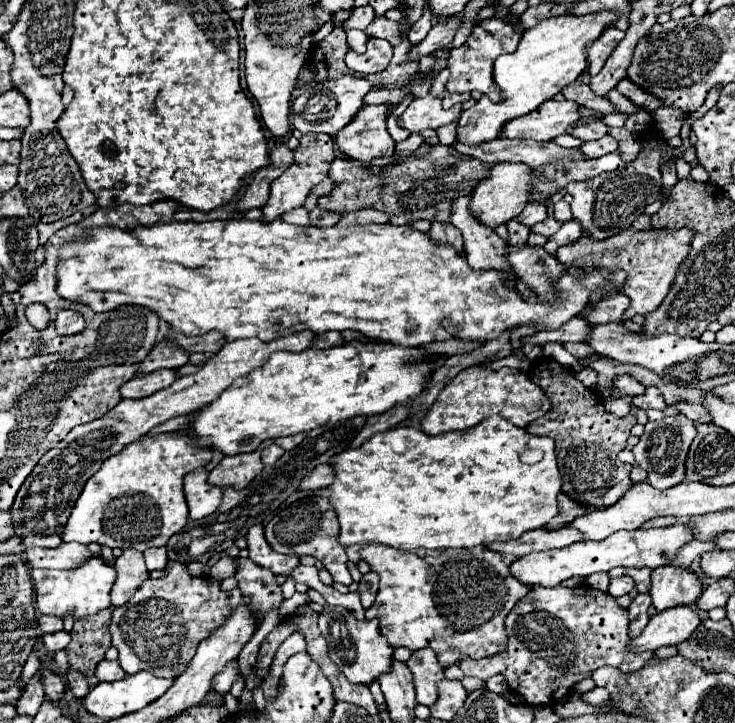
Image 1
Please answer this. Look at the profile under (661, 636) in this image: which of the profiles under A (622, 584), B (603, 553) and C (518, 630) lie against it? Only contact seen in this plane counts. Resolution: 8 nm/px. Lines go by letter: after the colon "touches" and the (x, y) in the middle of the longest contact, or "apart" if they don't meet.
A: apart
B: apart
C: touches (637, 652)

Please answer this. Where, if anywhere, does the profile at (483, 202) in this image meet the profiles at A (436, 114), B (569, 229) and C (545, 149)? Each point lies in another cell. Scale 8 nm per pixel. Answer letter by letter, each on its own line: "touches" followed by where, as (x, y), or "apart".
A: apart
B: apart
C: touches (513, 162)

